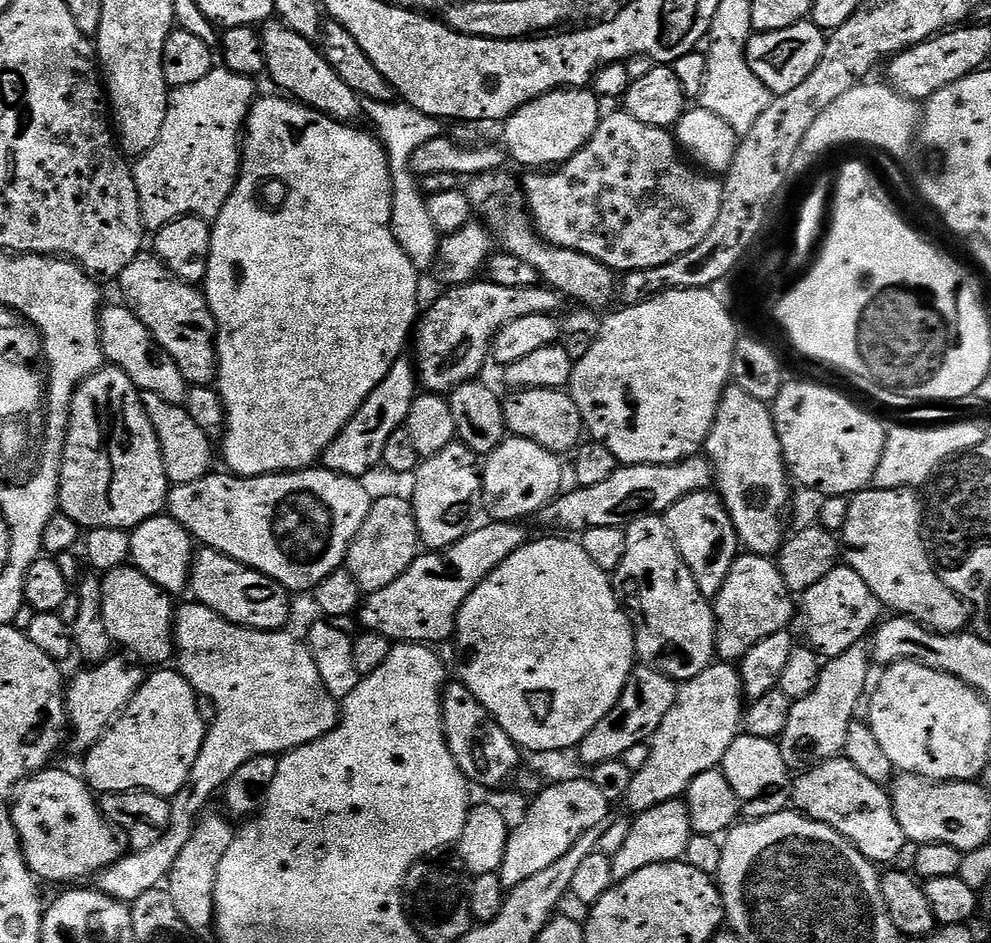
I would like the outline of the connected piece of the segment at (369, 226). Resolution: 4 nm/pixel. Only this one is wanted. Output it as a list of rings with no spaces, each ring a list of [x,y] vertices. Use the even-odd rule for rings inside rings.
[[[261,95],[253,100],[252,109],[248,112],[246,131],[242,136],[240,177],[236,179],[236,185],[230,194],[230,198],[226,198],[226,206],[222,206],[222,210],[217,214],[212,224],[210,266],[208,267],[208,276],[202,285],[202,291],[208,300],[208,309],[212,311],[216,319],[216,379],[214,384],[220,393],[224,409],[228,415],[228,427],[225,428],[222,437],[224,460],[228,463],[227,471],[241,478],[246,476],[275,476],[278,472],[302,472],[305,468],[313,467],[323,457],[324,452],[330,446],[330,442],[334,442],[337,434],[344,429],[346,422],[350,422],[350,418],[354,418],[354,414],[360,409],[362,402],[366,402],[366,398],[370,398],[370,394],[374,394],[374,390],[380,385],[382,378],[386,378],[386,374],[390,374],[390,370],[396,364],[396,361],[405,355],[404,343],[407,340],[409,343],[418,323],[418,313],[422,308],[422,303],[420,304],[421,273],[416,271],[416,268],[410,262],[410,258],[406,258],[402,246],[398,246],[398,242],[392,233],[392,175],[388,165],[388,151],[384,149],[383,143],[371,131],[368,131],[368,133],[356,128],[360,126],[355,123],[330,118],[326,114],[300,103],[298,100],[289,98],[287,95],[275,95]]]

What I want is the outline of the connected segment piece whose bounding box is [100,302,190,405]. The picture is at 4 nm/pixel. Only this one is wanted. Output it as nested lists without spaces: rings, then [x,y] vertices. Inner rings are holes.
[[[117,302],[100,309],[100,345],[104,351],[105,361],[111,367],[122,370],[130,382],[141,392],[158,394],[158,398],[166,398],[166,402],[183,405],[188,398],[190,387],[188,379],[178,370],[174,358],[166,354],[166,350],[142,326],[142,322],[123,303]]]

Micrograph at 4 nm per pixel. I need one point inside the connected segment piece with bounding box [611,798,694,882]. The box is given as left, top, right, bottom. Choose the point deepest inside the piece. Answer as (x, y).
(660, 835)

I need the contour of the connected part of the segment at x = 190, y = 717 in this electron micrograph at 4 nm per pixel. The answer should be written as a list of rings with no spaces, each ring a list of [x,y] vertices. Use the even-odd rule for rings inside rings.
[[[164,666],[159,670],[149,671],[127,708],[116,717],[104,737],[93,748],[88,749],[83,757],[83,775],[93,792],[103,794],[139,790],[171,798],[188,784],[190,770],[194,770],[194,762],[202,750],[206,721],[200,717],[198,693],[180,671],[172,669],[171,672],[170,669],[171,667]]]

